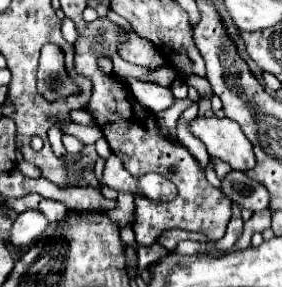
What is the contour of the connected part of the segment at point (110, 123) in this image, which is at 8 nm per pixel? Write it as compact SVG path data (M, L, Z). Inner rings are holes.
M107 16L89 22L89 28L85 28L85 32L79 32L79 38L75 42L75 72L87 76L93 82L93 92L85 110L93 116L95 124L103 130L103 136L107 138L113 154L117 154L123 160L123 166L129 170L129 174L141 178L147 172L157 172L167 176L177 186L175 200L165 204L157 204L155 200L145 200L143 196L135 196L133 230L137 242L141 246L151 246L155 244L157 236L169 228L193 230L207 236L207 240L221 240L225 236L225 228L231 218L229 198L221 196L219 188L207 182L205 170L183 144L161 134L155 114L133 98L127 84L121 82L115 74L101 72L97 64L97 58L111 58L113 54L117 54L117 46L113 46L111 40L113 38L121 40L121 32L123 28L113 24ZM95 32L105 32L103 46L95 44Z

